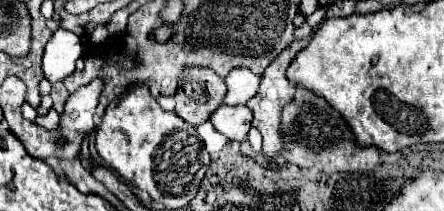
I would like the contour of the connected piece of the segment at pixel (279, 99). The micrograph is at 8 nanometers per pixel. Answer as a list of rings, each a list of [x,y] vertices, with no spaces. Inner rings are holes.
[[[309,38],[299,40],[299,42],[291,42],[291,44],[267,66],[265,74],[261,76],[261,88],[259,88],[257,96],[247,102],[247,106],[251,108],[251,112],[253,112],[253,116],[255,116],[251,124],[253,124],[253,126],[261,132],[261,136],[263,136],[263,156],[265,156],[265,160],[271,164],[271,170],[275,170],[275,172],[279,170],[277,158],[281,158],[281,150],[283,150],[283,138],[281,138],[281,110],[283,110],[285,102],[293,100],[293,96],[295,96],[295,84],[287,80],[285,70],[287,70],[287,66],[291,64],[291,60],[295,58],[295,54],[297,54],[303,46],[307,46],[307,42],[309,42]]]

